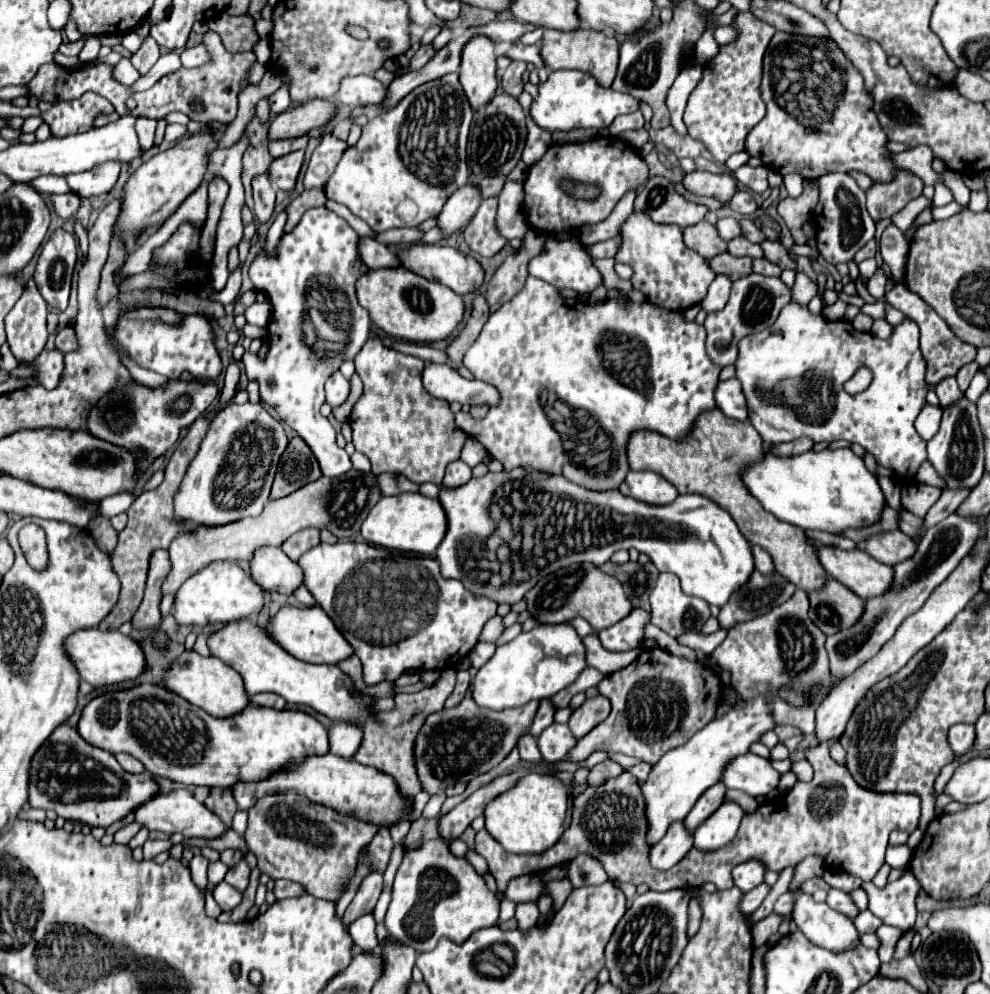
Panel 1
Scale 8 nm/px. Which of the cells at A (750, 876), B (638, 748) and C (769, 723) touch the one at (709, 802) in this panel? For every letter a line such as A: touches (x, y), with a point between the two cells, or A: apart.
A: apart
B: apart
C: touches (698, 798)

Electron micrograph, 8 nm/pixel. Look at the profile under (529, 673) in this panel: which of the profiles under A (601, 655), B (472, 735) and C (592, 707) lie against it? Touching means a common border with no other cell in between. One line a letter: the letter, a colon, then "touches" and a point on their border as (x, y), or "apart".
A: touches (585, 652)
B: touches (499, 710)
C: apart

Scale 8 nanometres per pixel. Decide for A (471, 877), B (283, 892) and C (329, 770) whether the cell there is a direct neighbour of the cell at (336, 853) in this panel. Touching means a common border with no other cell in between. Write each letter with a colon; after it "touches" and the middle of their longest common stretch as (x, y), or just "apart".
A: apart
B: touches (293, 881)
C: touches (318, 804)

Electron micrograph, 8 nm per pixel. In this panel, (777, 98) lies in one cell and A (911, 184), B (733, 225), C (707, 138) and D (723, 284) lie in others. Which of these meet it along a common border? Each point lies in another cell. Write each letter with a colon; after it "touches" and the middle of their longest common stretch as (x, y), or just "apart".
A: touches (890, 181)
B: apart
C: touches (760, 91)
D: apart

